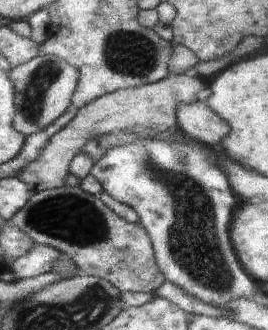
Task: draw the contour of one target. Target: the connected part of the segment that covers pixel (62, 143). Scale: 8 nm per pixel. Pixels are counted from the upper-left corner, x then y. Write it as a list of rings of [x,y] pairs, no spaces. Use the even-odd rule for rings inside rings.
[[[189,69],[180,75],[171,75],[169,78],[158,80],[140,87],[126,88],[100,96],[85,106],[82,106],[73,120],[54,134],[50,141],[41,149],[39,156],[28,162],[20,171],[19,177],[32,193],[62,187],[65,178],[69,176],[70,164],[75,155],[82,150],[90,140],[107,135],[117,135],[125,128],[140,127],[163,128],[175,131],[178,128],[176,106],[196,101],[205,96],[207,88],[203,79]]]

